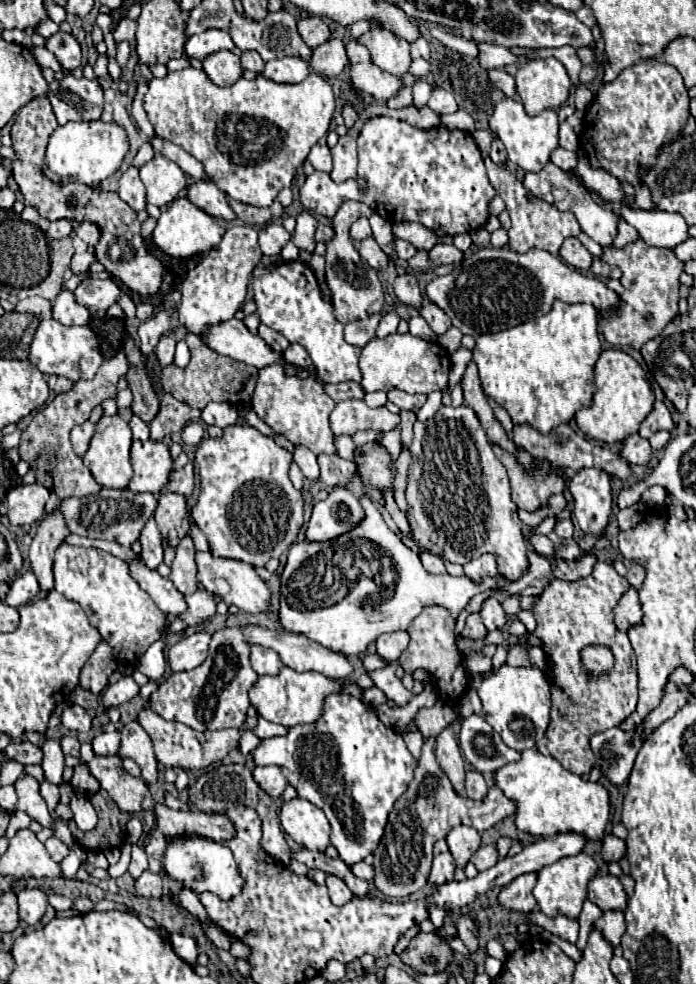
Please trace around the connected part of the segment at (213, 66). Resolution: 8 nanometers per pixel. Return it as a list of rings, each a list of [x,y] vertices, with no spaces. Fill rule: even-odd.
[[[219,51],[219,53],[209,55],[203,61],[203,69],[209,75],[209,79],[219,87],[233,85],[237,79],[243,77],[239,57],[233,55],[231,51]]]

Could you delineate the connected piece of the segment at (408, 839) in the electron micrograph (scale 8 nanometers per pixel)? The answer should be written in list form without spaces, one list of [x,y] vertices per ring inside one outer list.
[[[425,739],[413,783],[397,799],[393,811],[389,813],[385,835],[381,837],[379,847],[371,855],[371,865],[375,869],[373,885],[377,887],[377,891],[381,891],[385,897],[391,899],[409,897],[427,885],[433,859],[433,845],[435,841],[447,837],[447,833],[453,827],[477,819],[477,831],[483,833],[485,829],[493,827],[501,819],[515,813],[513,801],[509,801],[505,793],[501,793],[501,789],[497,787],[493,787],[483,801],[477,801],[477,809],[473,807],[471,799],[459,797],[433,755],[433,743],[435,739]]]

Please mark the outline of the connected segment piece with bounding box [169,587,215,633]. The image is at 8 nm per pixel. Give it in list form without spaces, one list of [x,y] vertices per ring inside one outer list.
[[[199,587],[195,593],[185,597],[187,601],[187,611],[177,617],[175,623],[169,624],[169,631],[179,633],[187,629],[189,625],[197,625],[205,619],[211,619],[215,615],[215,599],[211,593],[207,593],[203,587]]]

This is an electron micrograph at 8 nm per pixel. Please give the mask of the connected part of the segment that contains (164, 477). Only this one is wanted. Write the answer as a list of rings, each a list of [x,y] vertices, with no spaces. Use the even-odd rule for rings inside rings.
[[[133,441],[131,445],[131,465],[133,465],[133,479],[129,489],[133,493],[153,493],[159,495],[161,489],[169,481],[171,473],[171,453],[165,441]]]

